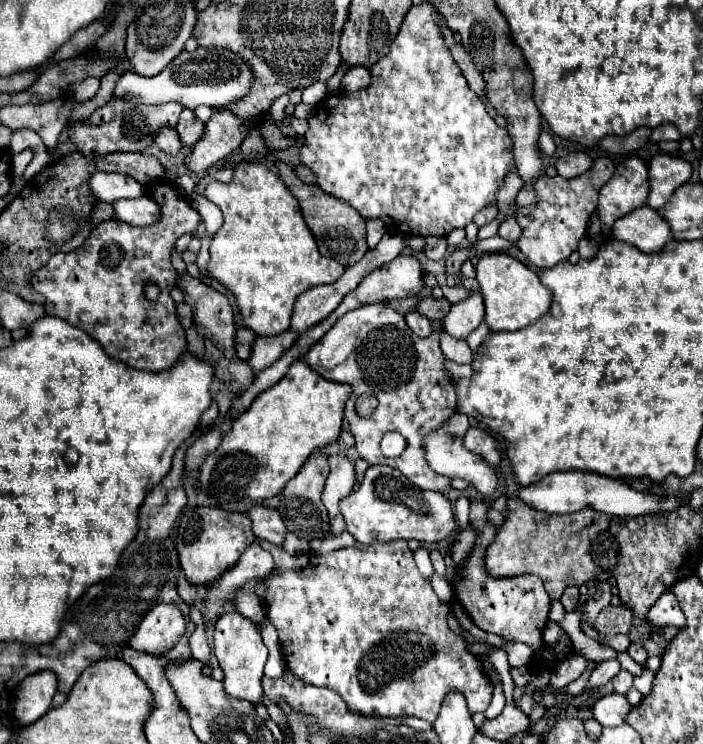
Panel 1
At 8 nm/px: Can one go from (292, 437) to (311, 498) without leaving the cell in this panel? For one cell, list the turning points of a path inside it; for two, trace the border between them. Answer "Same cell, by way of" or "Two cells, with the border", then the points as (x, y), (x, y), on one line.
Two cells, with the border (280, 496), (287, 482), (297, 477), (299, 470), (311, 457), (311, 454), (322, 450)

